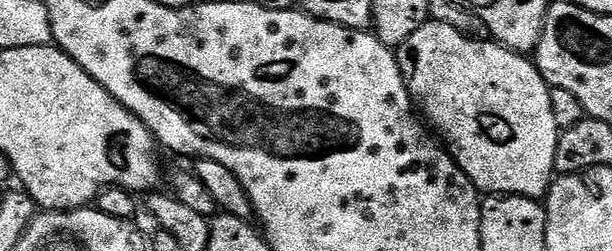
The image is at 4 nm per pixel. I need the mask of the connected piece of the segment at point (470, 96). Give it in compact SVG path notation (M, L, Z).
M434 20L419 27L419 31L395 52L414 106L436 130L445 148L477 190L485 195L534 199L548 194L555 180L553 164L559 130L555 115L551 115L551 86L541 78L536 64L528 56L506 49L492 39L465 37L455 31L455 27Z

